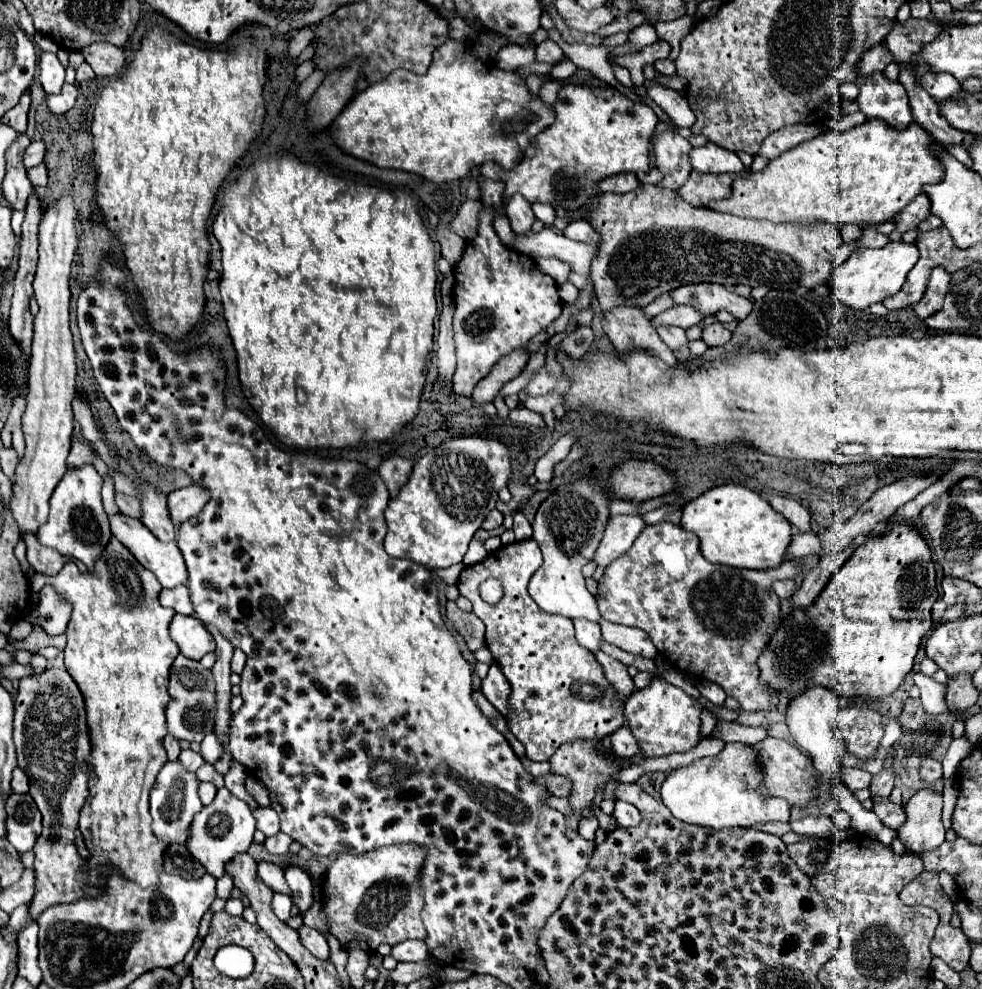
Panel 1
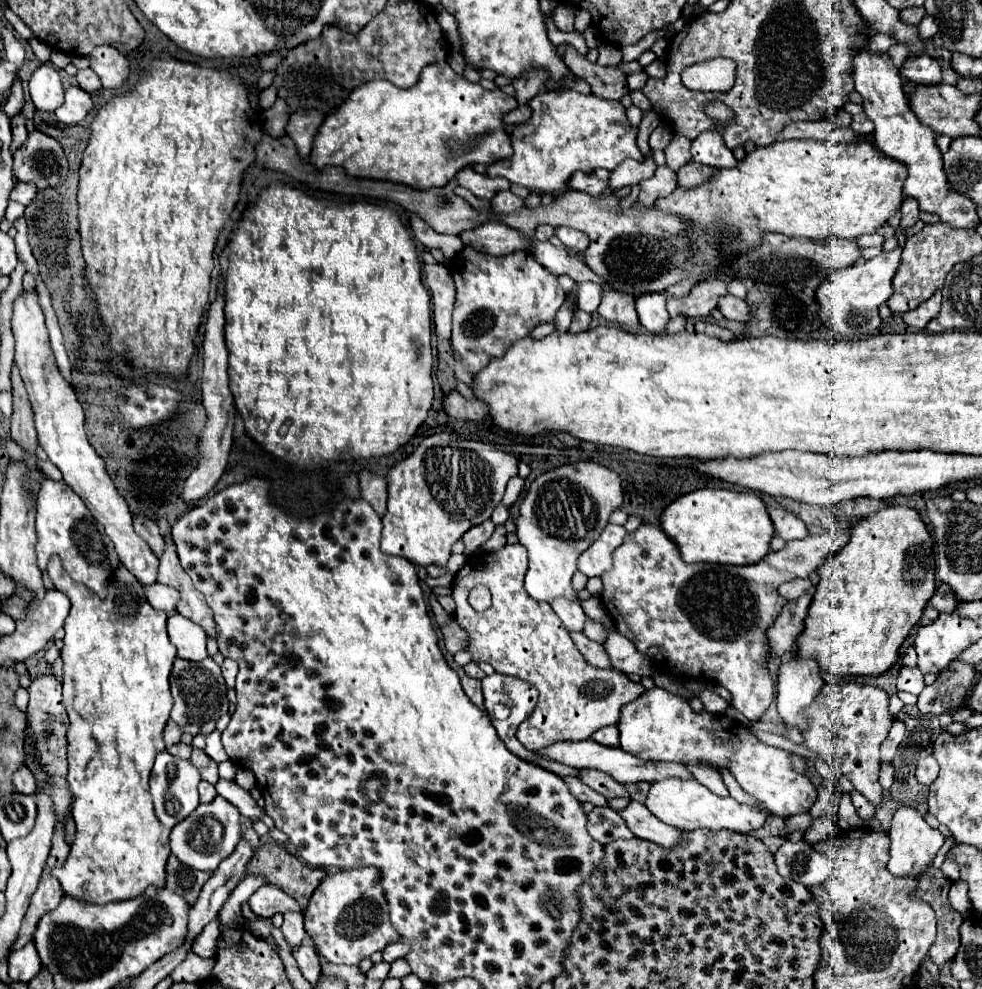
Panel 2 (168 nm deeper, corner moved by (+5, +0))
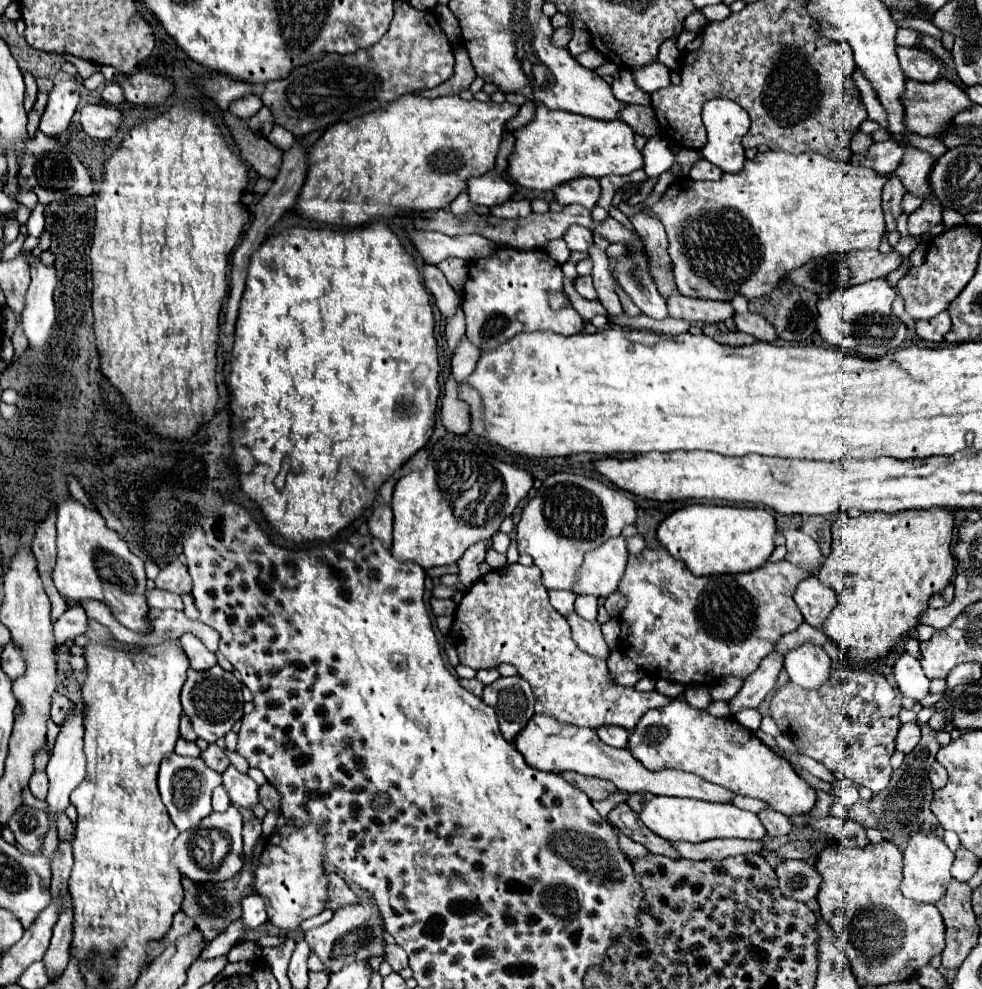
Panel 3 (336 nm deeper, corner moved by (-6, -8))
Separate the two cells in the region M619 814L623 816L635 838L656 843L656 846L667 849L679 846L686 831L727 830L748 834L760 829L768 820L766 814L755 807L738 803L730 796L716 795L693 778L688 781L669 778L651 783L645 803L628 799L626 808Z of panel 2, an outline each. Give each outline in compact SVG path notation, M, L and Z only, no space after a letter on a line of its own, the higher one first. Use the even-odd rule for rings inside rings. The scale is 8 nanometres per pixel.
M669 778L657 783L651 783L643 805L654 817L660 819L660 822L676 827L676 829L683 832L694 830L727 830L748 834L755 829L760 829L768 820L766 814L755 807L738 803L738 801L730 796L721 797L716 795L693 778L688 781Z
M628 799L626 808L619 814L623 816L635 838L656 843L656 846L667 849L679 846L680 842L683 842L683 831L660 822L660 819L654 817L645 805L638 801Z

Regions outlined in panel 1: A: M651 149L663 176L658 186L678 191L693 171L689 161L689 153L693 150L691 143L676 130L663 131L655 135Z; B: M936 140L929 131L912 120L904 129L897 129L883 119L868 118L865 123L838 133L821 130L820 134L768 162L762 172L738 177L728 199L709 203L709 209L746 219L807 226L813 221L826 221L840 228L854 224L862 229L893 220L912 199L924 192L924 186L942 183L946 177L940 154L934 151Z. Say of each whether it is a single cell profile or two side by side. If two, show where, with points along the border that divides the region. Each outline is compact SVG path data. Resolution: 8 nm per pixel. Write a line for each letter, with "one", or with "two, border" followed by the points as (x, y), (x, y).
A: one
B: one

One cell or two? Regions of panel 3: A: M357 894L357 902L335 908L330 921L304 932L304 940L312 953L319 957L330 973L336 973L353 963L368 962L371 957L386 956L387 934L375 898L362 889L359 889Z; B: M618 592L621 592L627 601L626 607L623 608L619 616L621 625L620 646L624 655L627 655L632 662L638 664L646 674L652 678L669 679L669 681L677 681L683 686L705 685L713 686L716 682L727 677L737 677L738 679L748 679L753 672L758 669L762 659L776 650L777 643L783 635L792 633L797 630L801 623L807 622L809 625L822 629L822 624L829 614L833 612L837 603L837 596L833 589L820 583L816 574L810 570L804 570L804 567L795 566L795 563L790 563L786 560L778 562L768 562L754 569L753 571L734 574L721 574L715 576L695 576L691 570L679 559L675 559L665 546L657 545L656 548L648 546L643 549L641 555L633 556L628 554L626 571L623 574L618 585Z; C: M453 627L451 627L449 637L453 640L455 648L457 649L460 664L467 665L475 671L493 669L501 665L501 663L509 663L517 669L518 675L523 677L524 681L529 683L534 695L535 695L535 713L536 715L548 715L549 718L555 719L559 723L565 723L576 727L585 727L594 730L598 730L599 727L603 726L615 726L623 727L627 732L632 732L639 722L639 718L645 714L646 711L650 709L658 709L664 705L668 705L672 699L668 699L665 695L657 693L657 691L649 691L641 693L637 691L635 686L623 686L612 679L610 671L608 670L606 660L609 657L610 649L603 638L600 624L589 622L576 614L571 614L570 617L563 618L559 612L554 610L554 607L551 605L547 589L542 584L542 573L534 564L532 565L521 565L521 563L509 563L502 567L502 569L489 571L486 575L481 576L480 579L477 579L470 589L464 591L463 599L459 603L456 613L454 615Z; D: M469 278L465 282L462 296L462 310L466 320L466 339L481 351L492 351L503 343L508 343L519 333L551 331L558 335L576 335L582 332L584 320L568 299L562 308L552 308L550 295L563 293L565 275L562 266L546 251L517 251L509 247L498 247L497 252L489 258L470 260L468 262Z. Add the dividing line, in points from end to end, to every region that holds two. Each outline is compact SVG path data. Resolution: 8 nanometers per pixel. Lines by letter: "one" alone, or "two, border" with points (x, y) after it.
A: one
B: two, border (814, 574), (810, 574), (805, 578), (792, 594), (793, 602), (804, 620)
C: two, border (566, 618), (572, 640), (584, 652), (605, 661)
D: one

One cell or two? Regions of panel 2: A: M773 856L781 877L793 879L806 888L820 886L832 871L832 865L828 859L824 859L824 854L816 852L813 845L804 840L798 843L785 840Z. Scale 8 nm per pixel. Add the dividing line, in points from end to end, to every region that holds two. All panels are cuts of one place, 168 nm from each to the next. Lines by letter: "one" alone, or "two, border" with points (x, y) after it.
A: one

